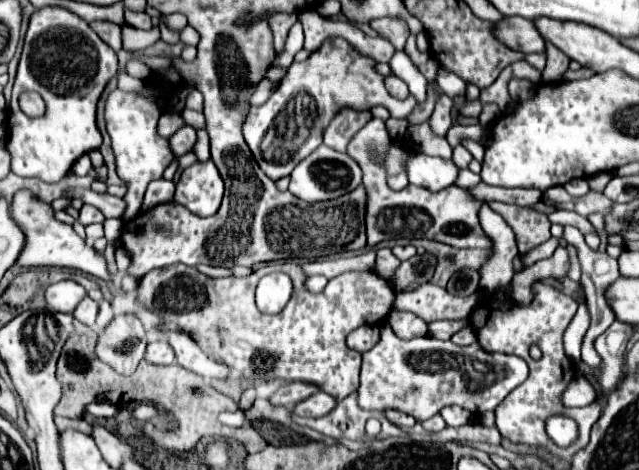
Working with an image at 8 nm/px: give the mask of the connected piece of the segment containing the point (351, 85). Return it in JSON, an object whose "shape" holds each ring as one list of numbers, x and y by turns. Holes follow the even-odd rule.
{"shape":[[330,39,318,51,314,51,304,63,292,63,286,77,280,81,276,93,260,107,252,107,246,123,242,125,244,139,254,153,256,161,262,165,270,179,280,179,292,173,302,157,308,157,322,143,322,131,330,123,332,115,350,105,354,109,370,109,374,105,384,105,392,117,408,119,418,105,416,97,410,93,406,99,396,99,384,89,384,79,374,71,374,61,362,55,354,55,342,39],[286,109,294,109,294,127,286,119],[272,127,272,141,266,143,268,131]]}

